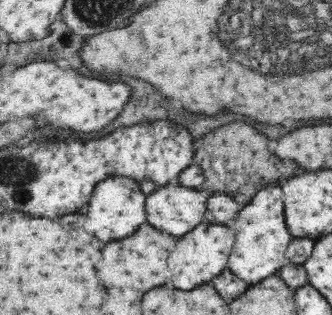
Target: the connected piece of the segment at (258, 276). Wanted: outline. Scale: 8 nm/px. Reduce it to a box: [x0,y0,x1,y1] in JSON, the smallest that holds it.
[226,184,290,284]

